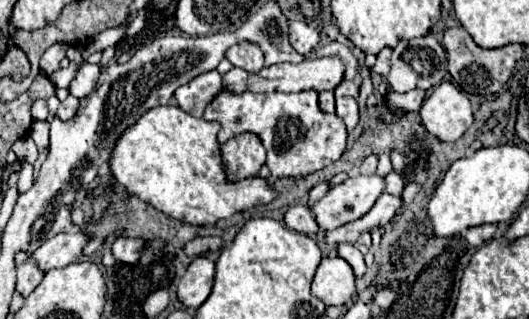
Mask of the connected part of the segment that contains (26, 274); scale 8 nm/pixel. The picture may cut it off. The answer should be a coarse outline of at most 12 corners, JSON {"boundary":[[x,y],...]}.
{"boundary":[[33,256],[17,266],[17,290],[29,296],[45,272]]}

